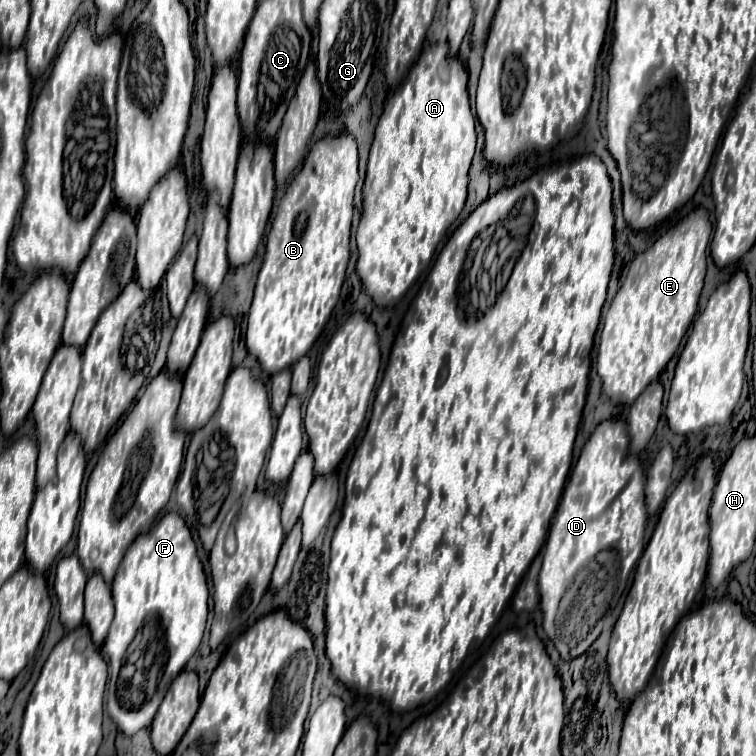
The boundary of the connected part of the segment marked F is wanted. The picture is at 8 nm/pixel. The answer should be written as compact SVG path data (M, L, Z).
M178 513L164 515L152 529L144 535L138 535L136 541L126 551L120 569L112 583L112 597L116 605L116 617L110 627L108 639L104 643L104 651L108 655L108 687L106 687L106 705L112 721L124 735L134 735L140 729L150 727L158 709L136 709L126 711L118 705L118 697L114 697L114 685L118 679L118 669L122 667L122 657L130 641L136 637L138 629L142 629L142 621L150 613L158 613L168 627L168 645L170 645L170 681L158 683L158 701L162 701L168 685L174 677L184 669L188 659L200 647L206 619L208 619L208 583L202 571L202 563L196 555L196 545L186 527L184 519Z

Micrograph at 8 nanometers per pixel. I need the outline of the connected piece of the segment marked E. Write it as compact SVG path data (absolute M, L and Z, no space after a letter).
M704 209L692 211L688 217L684 217L676 227L672 227L668 233L664 233L648 251L636 255L636 259L630 265L628 277L620 291L616 293L610 311L606 315L606 323L600 337L598 347L598 375L602 379L602 393L612 401L620 405L632 405L636 397L654 381L660 377L668 361L674 357L676 349L680 347L694 315L698 309L698 297L704 287L704 275L706 275L706 247L708 247L708 225L712 235L712 223L708 219L708 213Z

